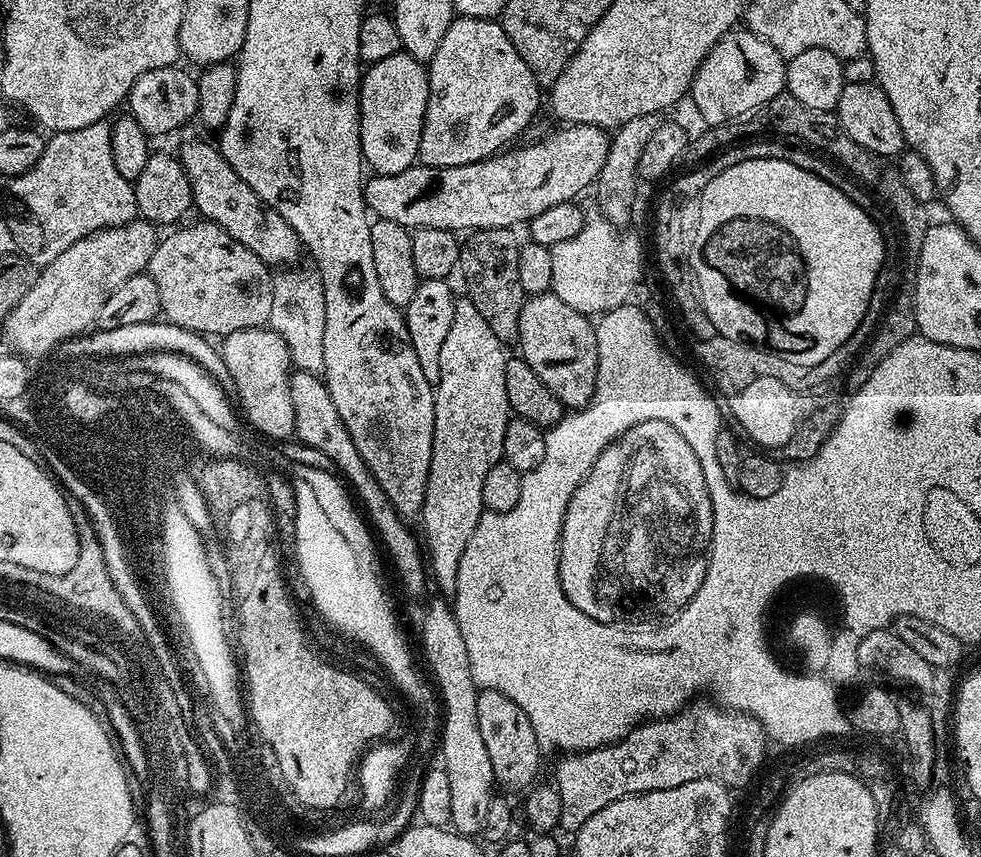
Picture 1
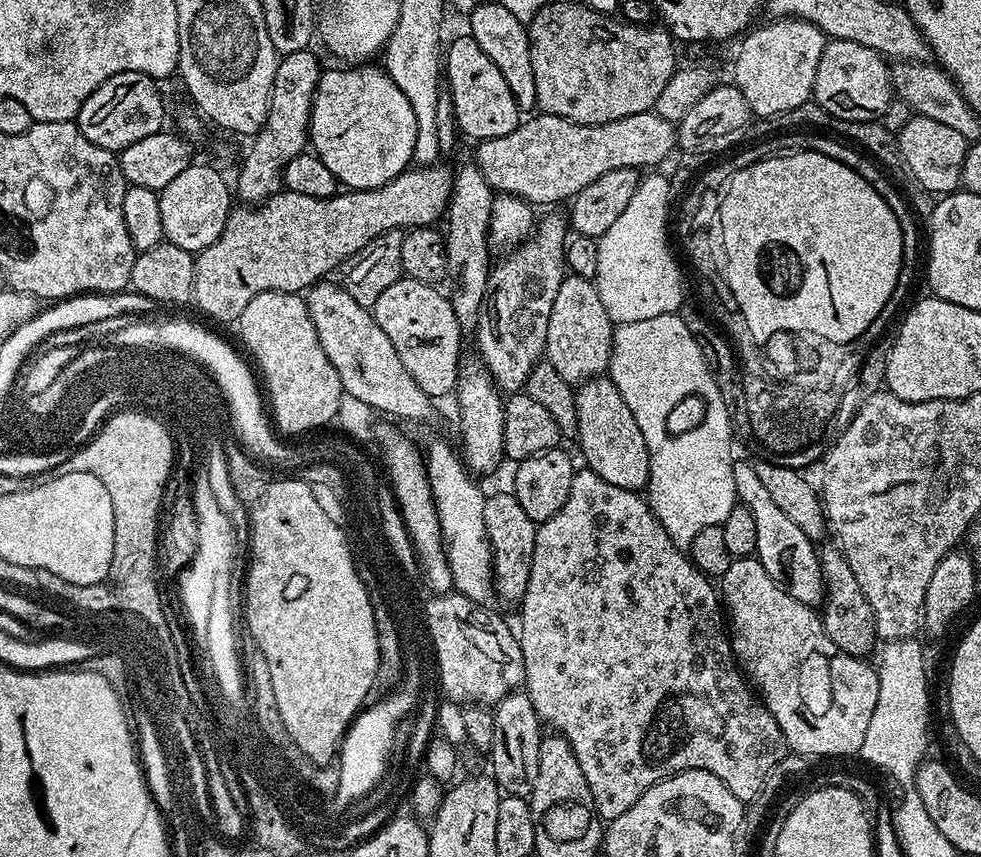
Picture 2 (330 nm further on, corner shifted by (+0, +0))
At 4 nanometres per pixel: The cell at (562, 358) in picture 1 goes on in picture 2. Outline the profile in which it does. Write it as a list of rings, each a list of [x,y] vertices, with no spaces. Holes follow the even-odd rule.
[[[601,374],[583,381],[575,393],[578,422],[574,440],[580,443],[583,463],[594,470],[598,478],[606,478],[606,482],[622,486],[622,490],[640,492],[647,489],[650,458],[646,438],[642,438],[642,430],[638,430],[638,422],[634,422],[634,414],[630,414],[630,406],[626,406],[626,398],[622,398],[618,386]]]

